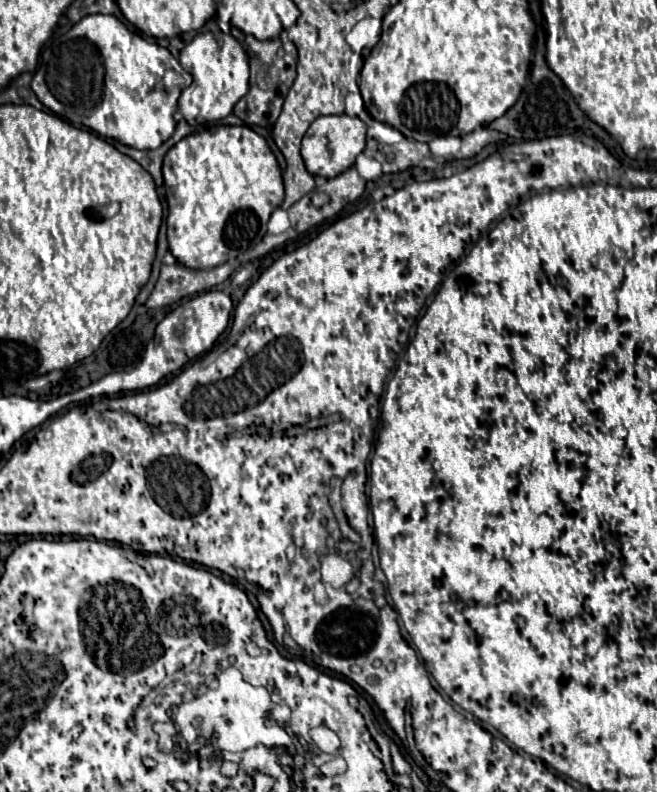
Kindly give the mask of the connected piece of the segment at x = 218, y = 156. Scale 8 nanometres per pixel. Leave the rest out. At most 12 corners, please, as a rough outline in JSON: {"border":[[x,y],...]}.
{"border":[[248,126],[164,156],[168,244],[214,268],[266,236],[284,200]]}

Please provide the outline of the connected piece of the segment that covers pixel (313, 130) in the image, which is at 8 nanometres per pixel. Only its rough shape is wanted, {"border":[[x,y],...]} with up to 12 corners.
{"border":[[320,116],[302,140],[312,176],[334,178],[366,144],[366,124]]}

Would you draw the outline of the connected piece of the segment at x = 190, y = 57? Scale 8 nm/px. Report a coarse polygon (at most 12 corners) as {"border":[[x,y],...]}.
{"border":[[224,32],[180,52],[190,126],[226,118],[248,92],[248,56]]}

